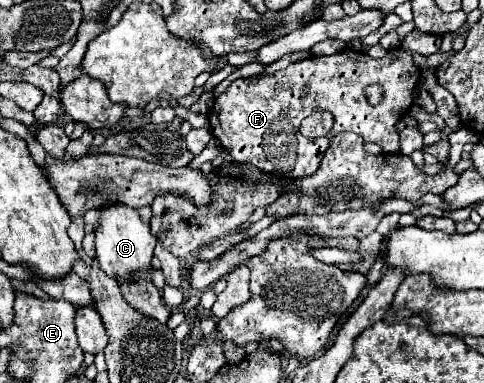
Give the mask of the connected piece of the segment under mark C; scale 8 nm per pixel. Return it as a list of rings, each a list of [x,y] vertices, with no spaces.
[[[127,206],[103,208],[99,218],[99,228],[95,232],[95,252],[97,262],[103,272],[115,280],[135,282],[139,280],[139,270],[151,268],[151,258],[155,250],[155,236],[149,232],[149,224],[143,224],[137,210]]]

